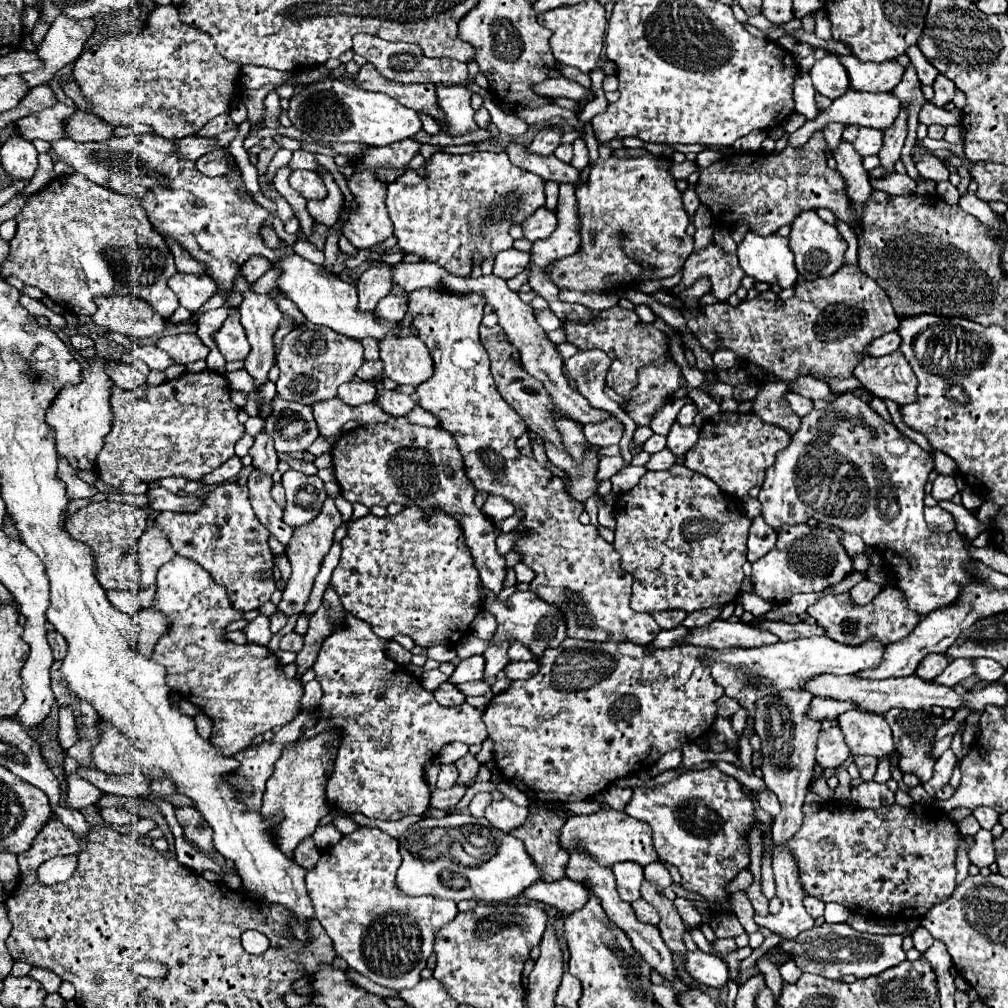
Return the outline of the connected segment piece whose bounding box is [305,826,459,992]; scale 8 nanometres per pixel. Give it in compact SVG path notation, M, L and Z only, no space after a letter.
M361 826L353 834L343 836L335 846L325 848L317 866L305 876L315 918L321 922L321 926L333 940L337 956L341 956L351 968L355 968L369 980L393 988L397 992L413 988L421 980L419 974L425 968L427 958L433 954L433 942L437 932L441 930L441 926L449 924L459 912L457 904L449 900L437 900L431 896L405 896L395 884L395 872L399 866L401 854L397 840L379 828Z

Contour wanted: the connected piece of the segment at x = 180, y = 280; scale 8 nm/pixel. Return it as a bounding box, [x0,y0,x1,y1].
[169,272,217,310]

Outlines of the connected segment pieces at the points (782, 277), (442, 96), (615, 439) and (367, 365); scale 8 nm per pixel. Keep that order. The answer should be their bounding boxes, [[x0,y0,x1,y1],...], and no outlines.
[[737,232,799,288],[435,86,479,136],[585,420,623,446],[357,362,383,380]]

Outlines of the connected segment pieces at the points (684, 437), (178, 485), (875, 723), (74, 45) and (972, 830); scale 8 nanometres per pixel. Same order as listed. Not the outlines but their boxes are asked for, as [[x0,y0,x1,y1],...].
[[667,424,699,458],[159,478,187,494],[837,708,895,758],[21,14,93,88],[957,814,981,836]]

